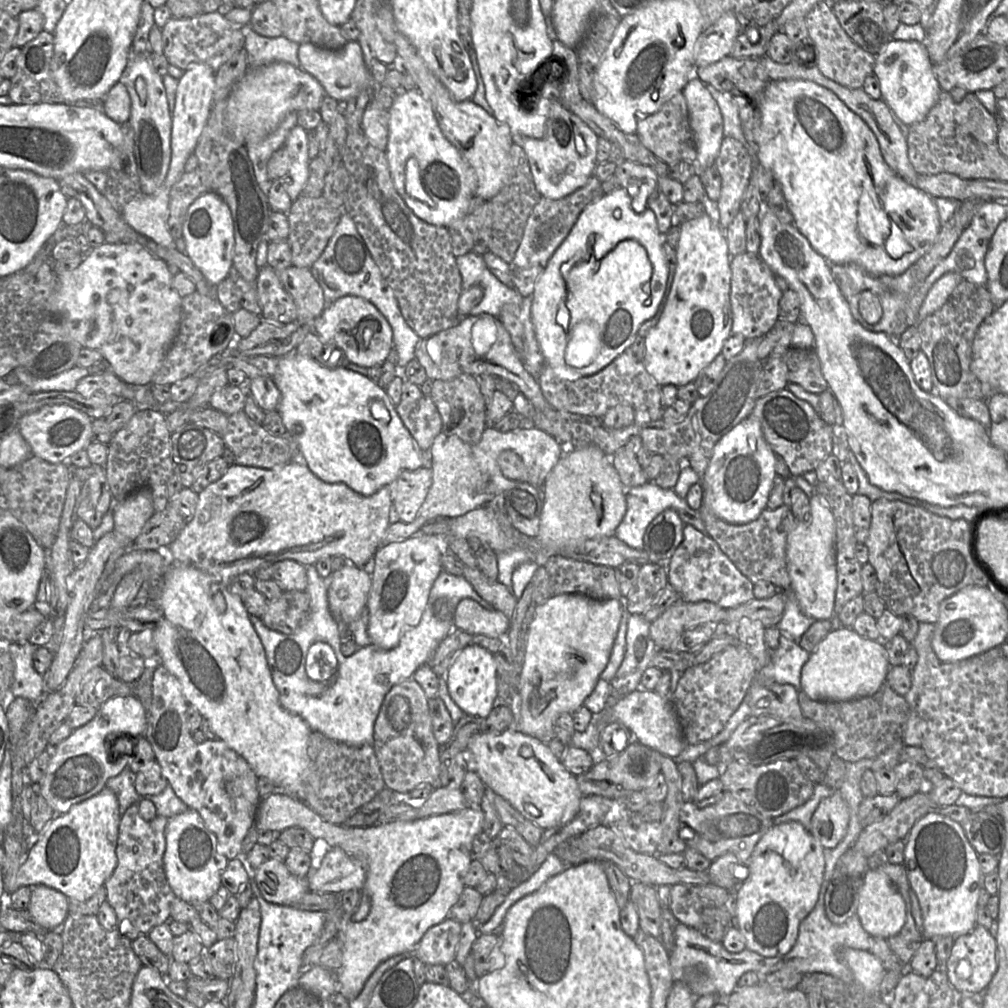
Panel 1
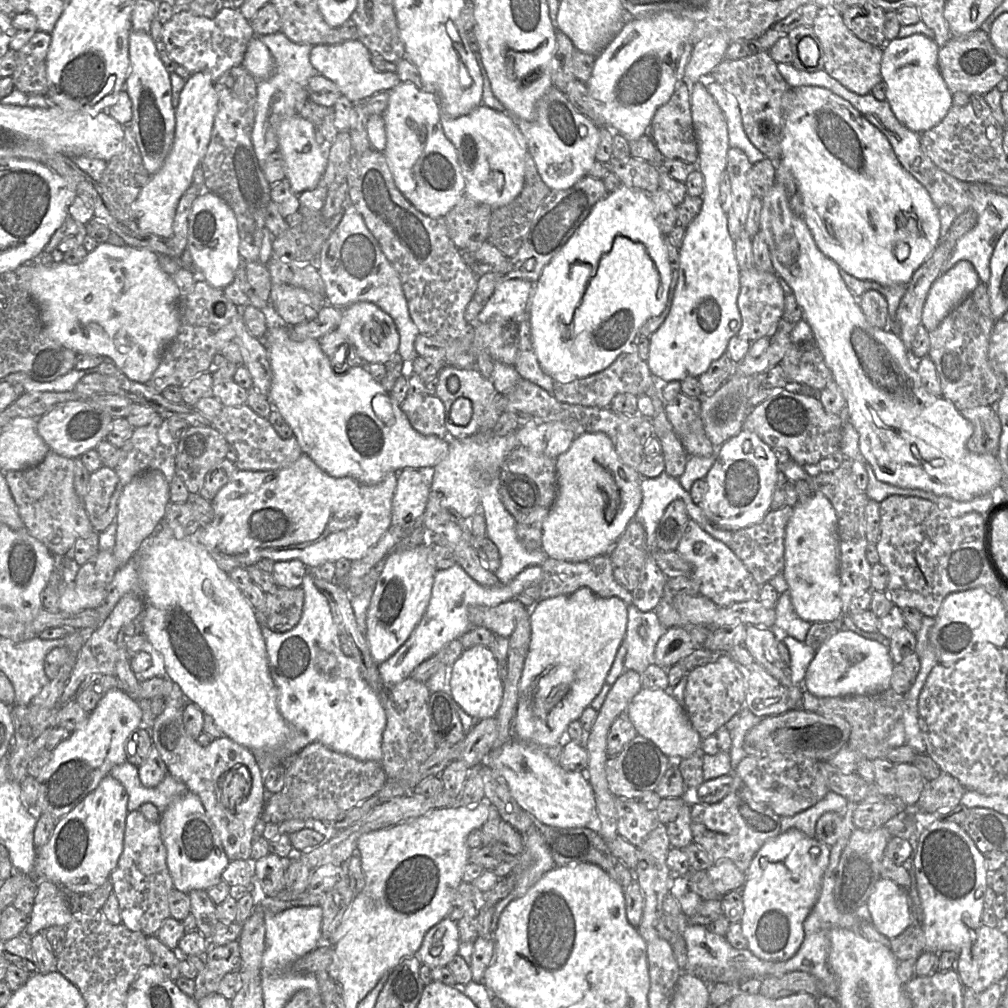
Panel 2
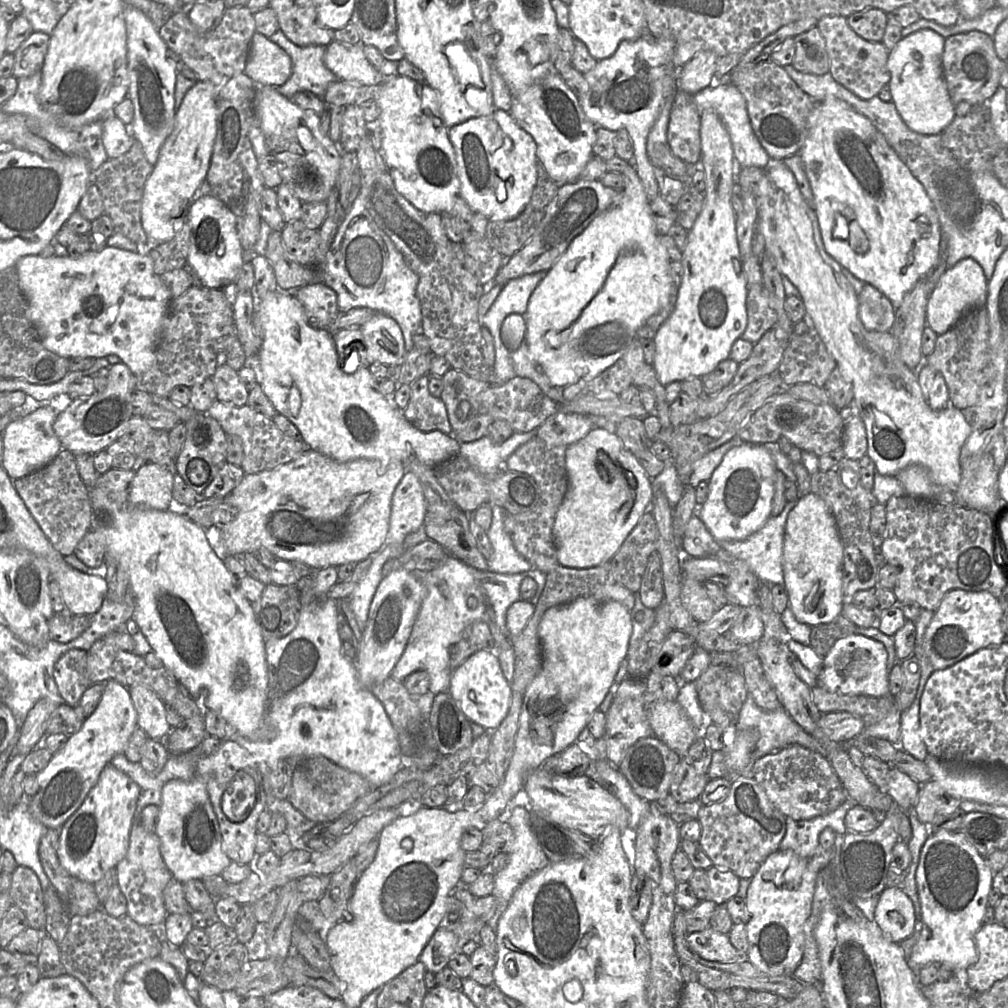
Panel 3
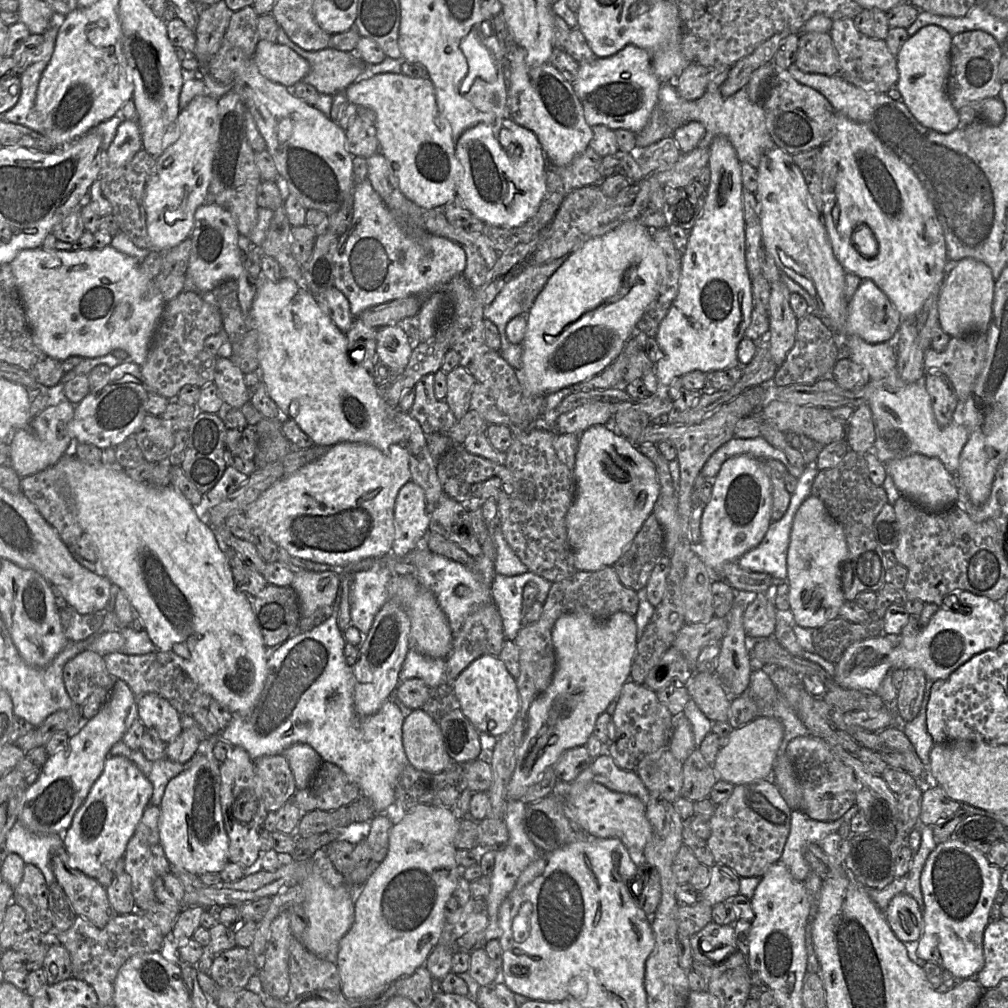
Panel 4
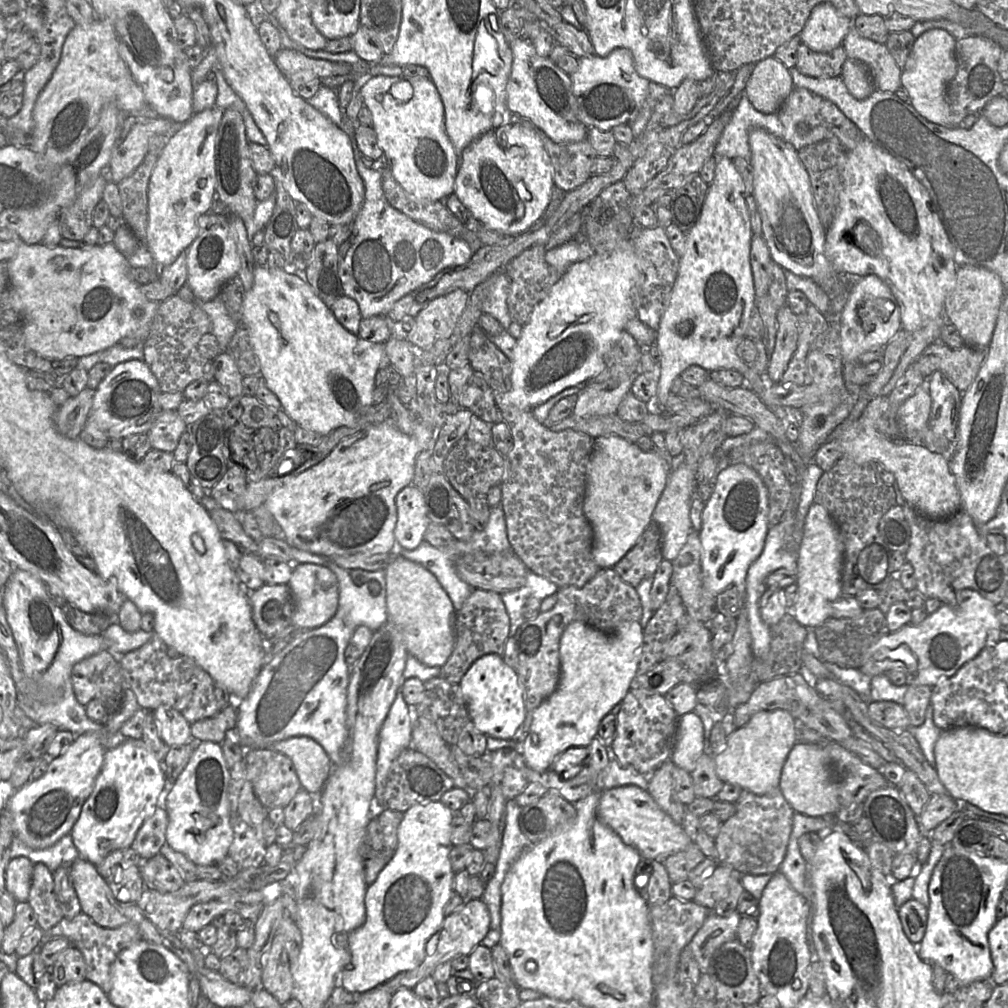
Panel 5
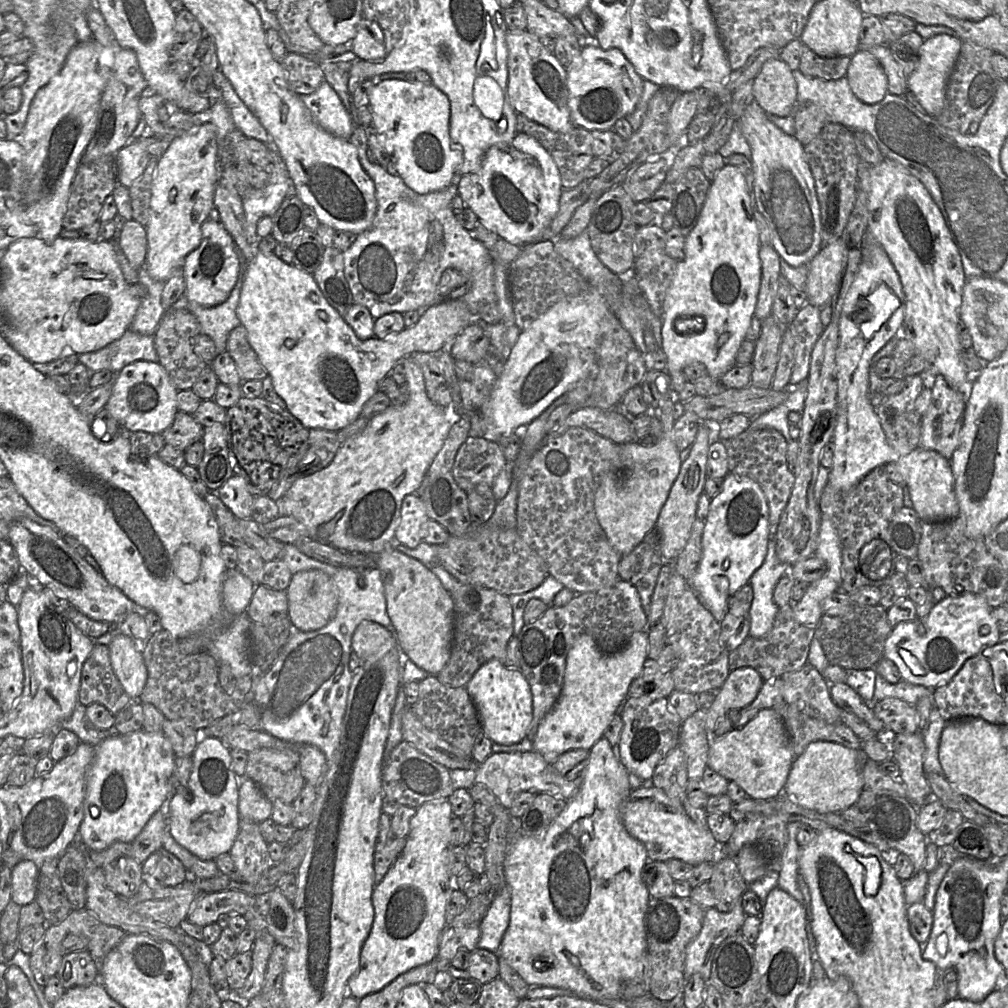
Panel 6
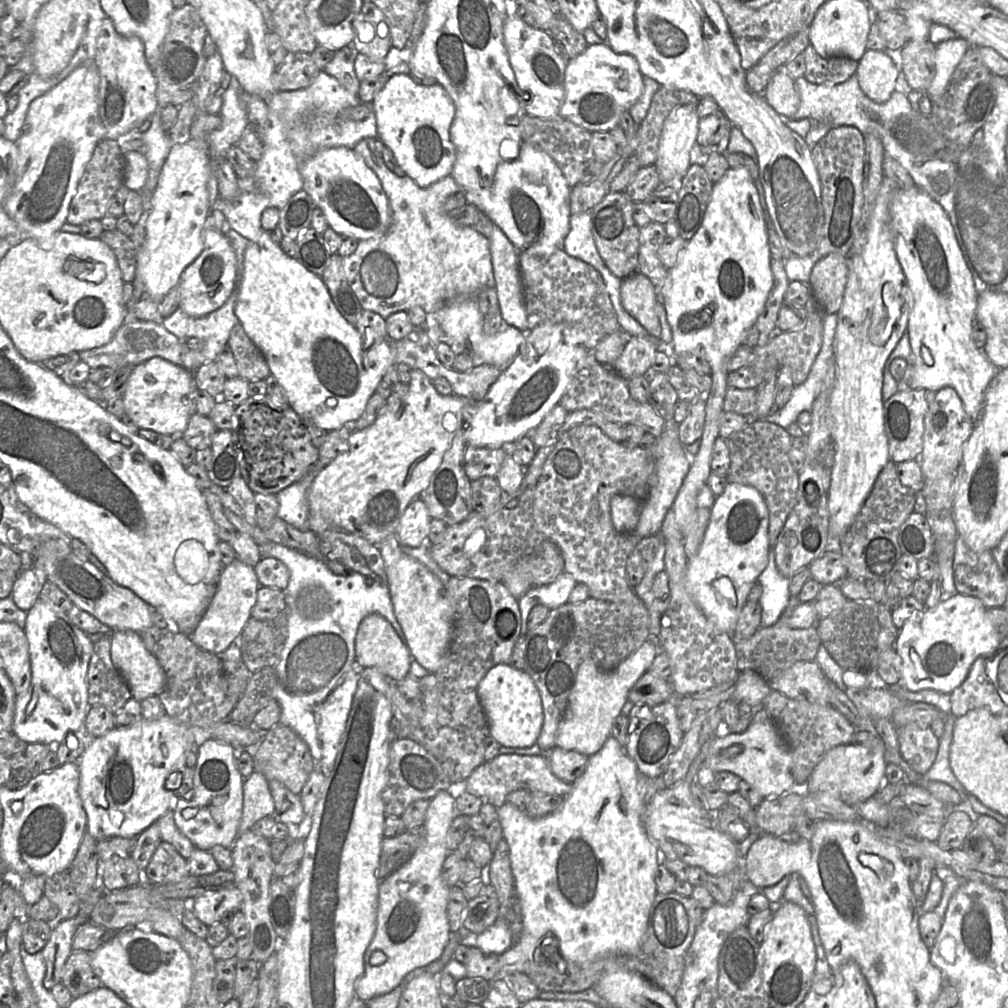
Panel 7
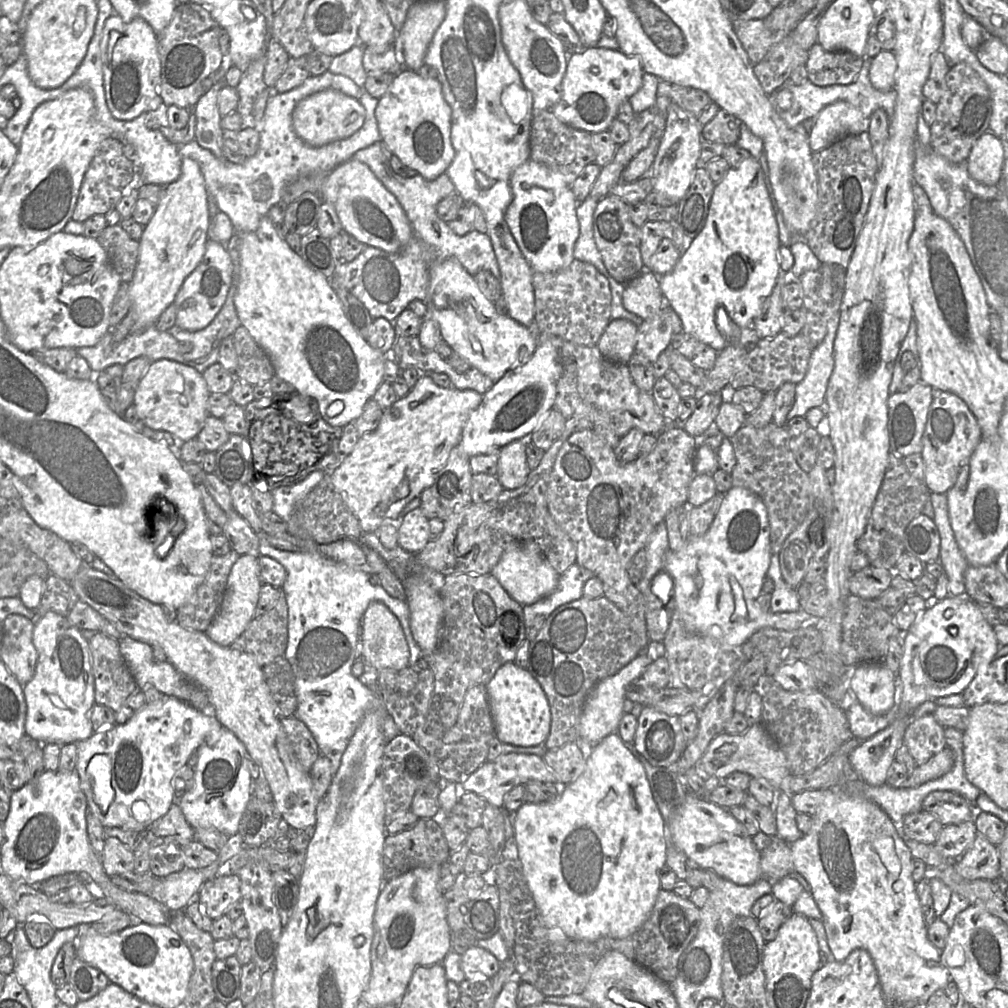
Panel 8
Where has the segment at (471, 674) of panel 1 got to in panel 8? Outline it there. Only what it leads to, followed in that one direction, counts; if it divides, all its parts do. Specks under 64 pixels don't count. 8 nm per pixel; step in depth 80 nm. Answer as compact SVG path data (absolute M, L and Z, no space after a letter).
M513 661L507 662L496 671L485 687L495 736L499 741L518 747L544 746L550 732L551 710L544 690L533 675Z

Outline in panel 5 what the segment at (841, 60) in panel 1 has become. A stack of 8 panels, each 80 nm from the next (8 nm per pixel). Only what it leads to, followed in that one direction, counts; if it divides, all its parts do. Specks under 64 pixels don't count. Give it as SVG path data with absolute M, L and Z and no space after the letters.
M852 26L843 39L842 47L848 59L855 59L866 65L876 90L894 93L902 87L902 70L885 44L863 37Z

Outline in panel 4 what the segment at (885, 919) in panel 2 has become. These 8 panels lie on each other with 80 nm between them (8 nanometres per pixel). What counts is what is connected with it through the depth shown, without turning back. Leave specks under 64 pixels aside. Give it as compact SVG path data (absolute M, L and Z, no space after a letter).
M906 893L897 894L884 910L886 920L902 942L918 941L923 932L923 912L917 901Z

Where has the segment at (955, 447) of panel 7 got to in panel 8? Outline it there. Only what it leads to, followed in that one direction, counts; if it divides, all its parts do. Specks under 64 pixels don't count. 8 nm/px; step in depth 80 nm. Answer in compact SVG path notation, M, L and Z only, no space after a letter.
M934 391L922 437L921 456L924 461L924 481L931 492L947 494L955 486L961 466L969 459L983 439L981 427L967 404L950 391Z

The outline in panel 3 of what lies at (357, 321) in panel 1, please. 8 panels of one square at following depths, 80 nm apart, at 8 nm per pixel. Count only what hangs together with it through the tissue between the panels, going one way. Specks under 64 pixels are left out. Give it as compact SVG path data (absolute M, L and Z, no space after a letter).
M377 312L359 327L369 363L403 363L407 354L402 330L390 316Z

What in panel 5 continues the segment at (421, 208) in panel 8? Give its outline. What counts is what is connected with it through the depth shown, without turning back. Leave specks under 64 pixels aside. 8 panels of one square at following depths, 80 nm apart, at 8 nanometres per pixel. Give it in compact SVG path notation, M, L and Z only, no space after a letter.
M343 112L340 127L350 137L357 171L364 183L365 197L351 224L349 237L338 246L338 274L345 295L358 303L363 318L370 318L386 316L400 298L429 283L441 271L468 264L474 253L466 241L444 232L434 231L389 204L382 188L381 171L368 168L361 161L363 154L355 140L355 131L360 124L358 119L349 119Z

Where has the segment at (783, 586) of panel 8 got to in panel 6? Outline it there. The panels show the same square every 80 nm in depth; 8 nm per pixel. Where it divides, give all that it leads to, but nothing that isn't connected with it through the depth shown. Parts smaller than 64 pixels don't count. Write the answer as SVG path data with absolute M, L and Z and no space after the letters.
M770 537L765 560L749 580L753 590L753 600L749 609L750 637L763 637L772 629L779 611L773 599L774 588L788 572L788 566L777 557L775 539Z

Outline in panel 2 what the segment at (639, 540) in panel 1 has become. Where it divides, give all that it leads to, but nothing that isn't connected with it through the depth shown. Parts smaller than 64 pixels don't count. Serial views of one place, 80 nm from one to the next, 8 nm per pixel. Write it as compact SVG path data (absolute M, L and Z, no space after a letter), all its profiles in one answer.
M663 472L657 478L643 478L641 490L643 498L634 520L645 529L648 552L660 551L656 547L655 531L666 509L675 500L683 500L690 520L697 522L708 533L708 526L712 526L712 522L693 502L691 494L681 486L679 479Z

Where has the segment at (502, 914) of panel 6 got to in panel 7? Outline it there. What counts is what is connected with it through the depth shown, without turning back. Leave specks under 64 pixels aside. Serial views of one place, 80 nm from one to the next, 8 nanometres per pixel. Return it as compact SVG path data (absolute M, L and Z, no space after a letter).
M498 916L493 925L472 937L472 945L488 954L500 956L513 945L511 925Z

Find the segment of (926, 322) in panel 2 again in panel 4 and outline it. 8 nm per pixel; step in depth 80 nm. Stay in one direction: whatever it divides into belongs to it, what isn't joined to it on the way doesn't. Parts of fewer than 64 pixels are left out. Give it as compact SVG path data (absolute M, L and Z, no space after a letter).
M964 258L944 278L938 297L940 328L951 337L987 332L992 320L995 279L991 269L973 258Z

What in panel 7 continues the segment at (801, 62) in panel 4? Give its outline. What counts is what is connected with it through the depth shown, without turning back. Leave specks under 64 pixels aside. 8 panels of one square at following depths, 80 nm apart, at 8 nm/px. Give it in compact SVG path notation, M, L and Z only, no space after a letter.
M812 45L804 51L804 77L814 84L839 84L856 73L858 61L846 56L821 57Z

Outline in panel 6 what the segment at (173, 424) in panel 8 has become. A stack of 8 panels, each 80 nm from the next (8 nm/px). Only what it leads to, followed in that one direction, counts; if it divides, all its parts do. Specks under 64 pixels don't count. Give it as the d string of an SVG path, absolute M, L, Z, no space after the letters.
M139 360L125 366L115 375L112 393L104 408L111 418L130 432L162 434L172 425L179 411L177 392L166 370L158 362Z

